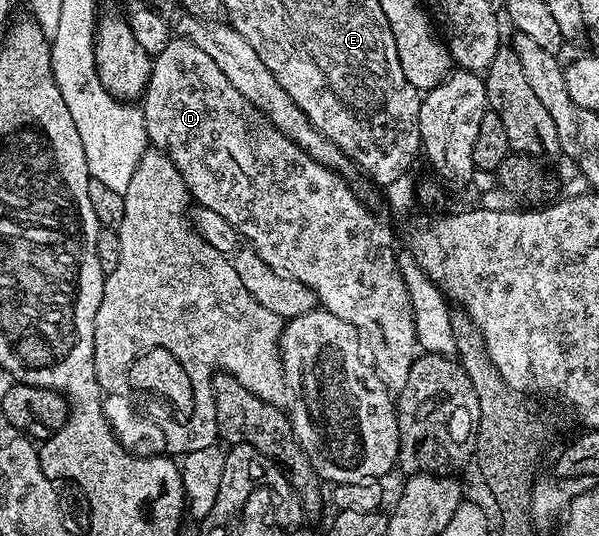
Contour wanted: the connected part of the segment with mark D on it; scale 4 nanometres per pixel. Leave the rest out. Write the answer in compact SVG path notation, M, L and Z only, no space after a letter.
M179 38L169 39L167 46L160 52L155 53L152 62L152 73L148 79L148 88L144 91L142 97L142 107L149 141L157 149L166 149L168 157L172 160L172 165L179 170L180 177L184 179L184 185L188 187L189 197L199 207L214 210L214 214L222 214L222 218L226 220L228 225L236 232L239 232L251 244L266 266L270 266L276 272L281 272L284 276L294 278L306 285L316 295L319 307L323 311L334 314L346 322L350 322L350 326L354 326L366 341L367 347L376 348L372 352L373 357L371 356L371 359L374 361L375 371L389 389L398 390L402 386L406 386L406 378L410 374L410 366L415 362L418 355L418 345L410 294L407 292L406 282L403 281L402 271L397 264L398 252L392 249L391 230L356 197L355 190L347 184L345 177L334 170L334 210L332 210L332 206L328 210L328 204L324 204L324 192L328 192L328 190L324 190L324 184L320 184L320 188L314 190L316 200L308 202L300 194L302 190L296 188L296 184L294 184L294 176L298 172L296 166L300 162L300 158L296 158L298 149L300 149L299 146L290 137L281 134L263 112L259 112L257 108L252 107L250 101L242 98L242 94L238 94L238 90L234 90L234 86L230 86L230 82L224 79L222 70L218 70L214 58L210 58L210 54L206 54L203 50L198 50L198 46L194 46L189 40L181 40Z

